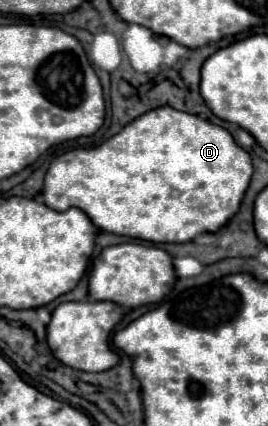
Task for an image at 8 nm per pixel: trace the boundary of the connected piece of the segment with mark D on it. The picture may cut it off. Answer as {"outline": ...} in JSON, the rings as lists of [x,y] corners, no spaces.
{"outline":[[[159,107],[137,117],[95,149],[75,149],[57,157],[45,175],[43,201],[55,211],[71,207],[85,211],[101,231],[151,243],[187,243],[201,233],[219,231],[239,211],[251,175],[249,153],[233,141],[227,129],[173,107]]]}

